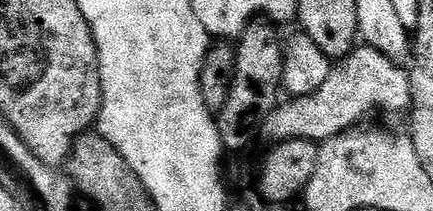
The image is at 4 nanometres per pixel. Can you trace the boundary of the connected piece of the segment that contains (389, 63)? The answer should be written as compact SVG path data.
M356 45L350 54L332 65L329 80L325 80L325 84L317 88L317 92L280 101L264 120L261 127L262 137L267 137L271 144L296 140L318 144L343 134L346 130L356 129L360 124L366 123L363 121L370 114L375 114L378 110L384 110L387 114L410 111L411 76L406 69L402 70L399 66L402 65L396 59L374 50L369 45Z

